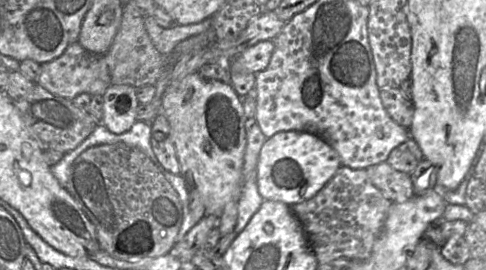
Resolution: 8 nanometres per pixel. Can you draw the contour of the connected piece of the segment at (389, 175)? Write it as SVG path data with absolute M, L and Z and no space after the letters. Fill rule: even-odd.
M386 161L366 168L371 182L392 203L403 203L415 196L409 174L397 171Z

